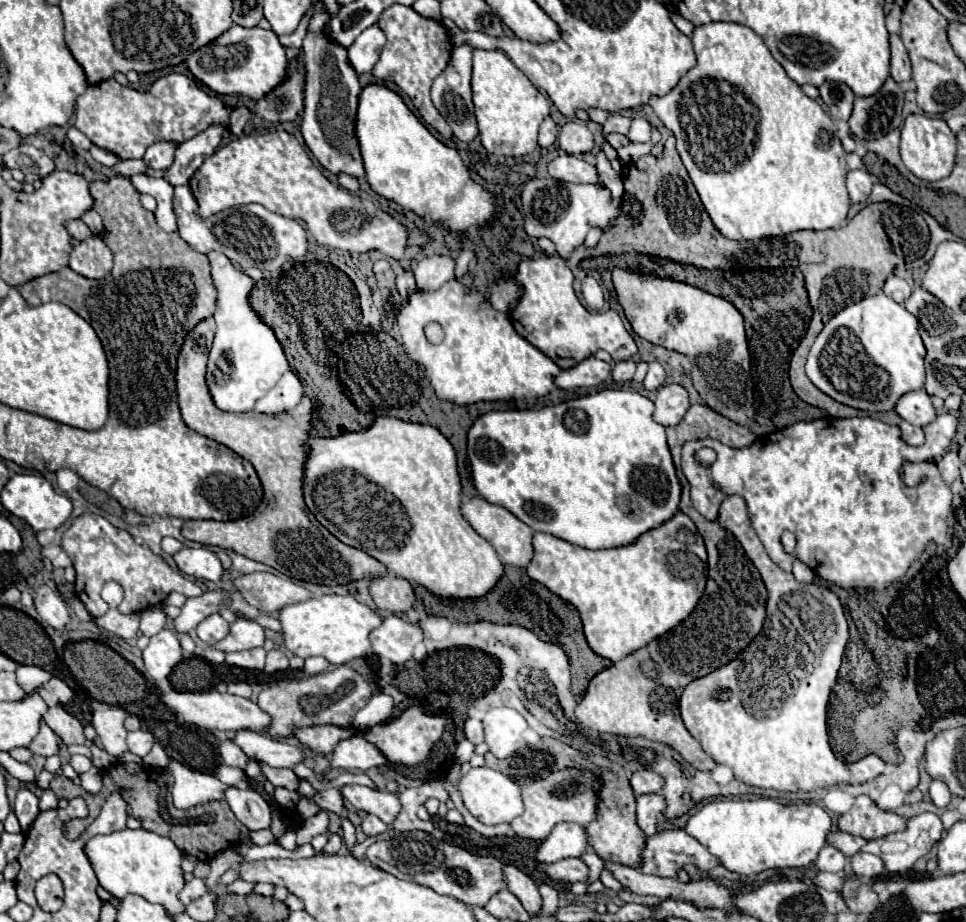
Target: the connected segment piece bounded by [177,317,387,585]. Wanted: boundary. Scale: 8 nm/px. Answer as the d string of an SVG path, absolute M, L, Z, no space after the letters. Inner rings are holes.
M209 317L201 321L193 331L189 331L181 347L177 359L177 395L181 415L183 421L199 435L227 445L237 455L251 461L263 483L265 497L263 507L239 521L185 521L181 529L183 535L203 545L231 549L243 557L269 565L287 577L309 583L347 585L359 579L385 577L385 565L355 547L343 545L337 537L323 529L323 525L319 525L313 515L309 519L309 509L303 501L303 465L307 463L307 439L311 431L311 399L303 397L295 409L281 415L265 415L255 411L227 413L217 409L211 401L211 393L205 381L205 367L213 343L213 333L215 323L213 317Z

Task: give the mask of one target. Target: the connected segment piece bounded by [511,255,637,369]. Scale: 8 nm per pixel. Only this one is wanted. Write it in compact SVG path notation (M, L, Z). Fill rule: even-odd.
M559 255L525 259L515 273L515 281L523 287L523 295L511 313L515 331L553 359L561 369L577 365L599 349L609 351L615 361L631 359L637 353L635 341L625 331L617 311L609 309L603 313L591 313L579 303L573 291L573 273Z

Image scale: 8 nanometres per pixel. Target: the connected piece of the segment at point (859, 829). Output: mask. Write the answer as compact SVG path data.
M859 795L851 811L841 815L837 823L839 831L859 835L869 841L869 839L881 839L895 831L903 831L907 821L895 813L879 809L867 795Z

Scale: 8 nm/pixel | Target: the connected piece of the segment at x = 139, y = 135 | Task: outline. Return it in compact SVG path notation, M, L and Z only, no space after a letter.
M181 73L157 79L145 93L107 79L89 85L75 105L75 127L85 133L91 143L115 153L119 159L141 159L145 149L157 141L181 145L211 125L229 127L229 117L231 109L219 97L205 93L193 79Z

